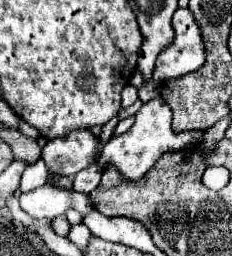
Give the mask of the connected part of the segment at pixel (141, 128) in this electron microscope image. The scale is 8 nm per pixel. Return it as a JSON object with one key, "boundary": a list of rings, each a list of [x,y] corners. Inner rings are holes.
{"boundary":[[[156,96],[154,100],[146,102],[138,112],[136,112],[136,122],[134,126],[120,136],[112,136],[108,144],[102,150],[100,156],[100,168],[104,166],[116,166],[128,180],[138,180],[142,178],[154,164],[156,160],[168,152],[168,150],[180,150],[188,144],[196,144],[202,141],[207,129],[185,130],[178,134],[172,132],[172,110],[166,106],[162,96]]]}

